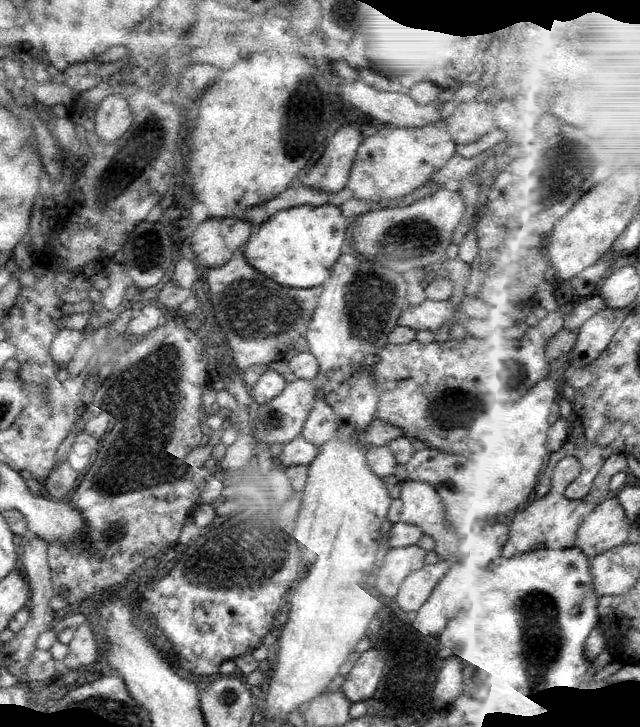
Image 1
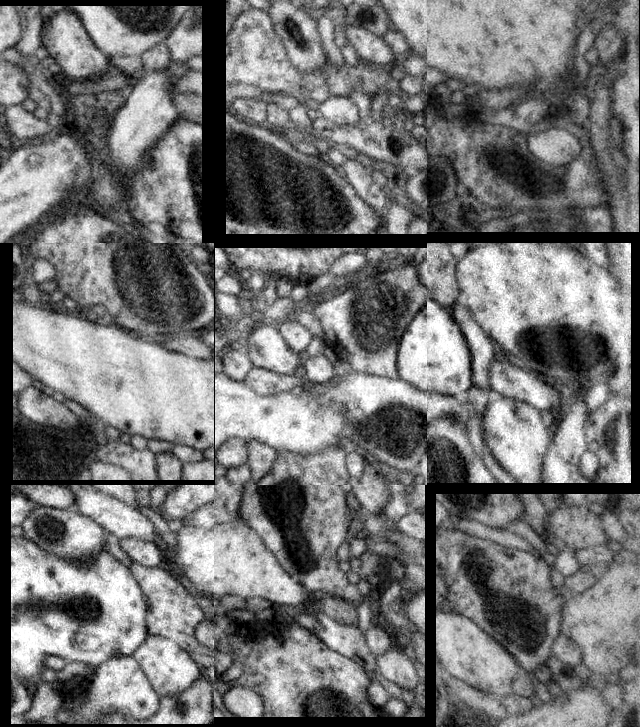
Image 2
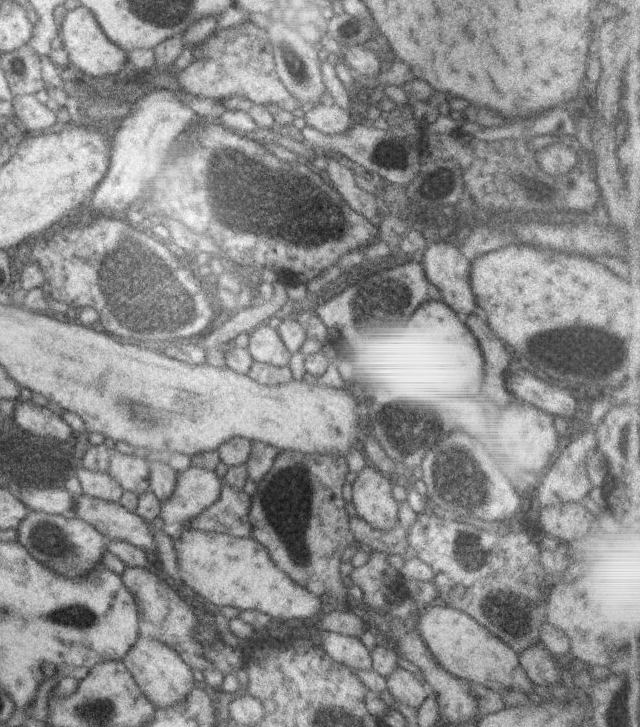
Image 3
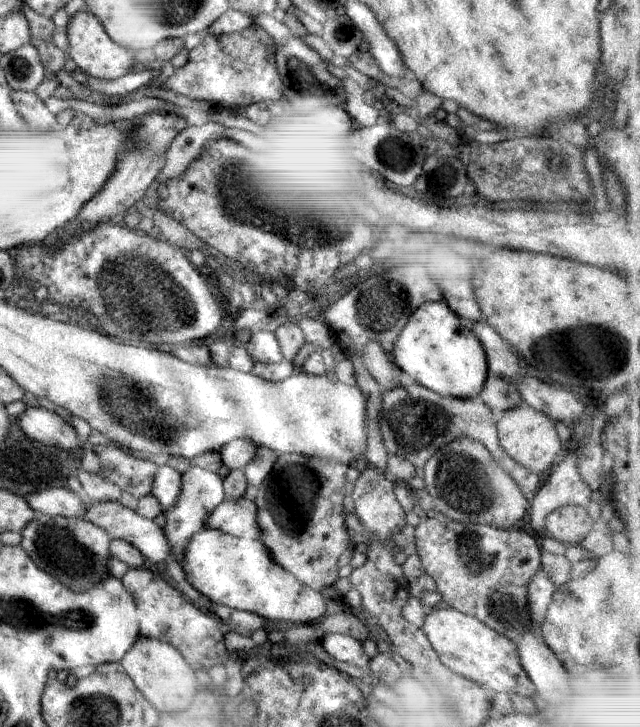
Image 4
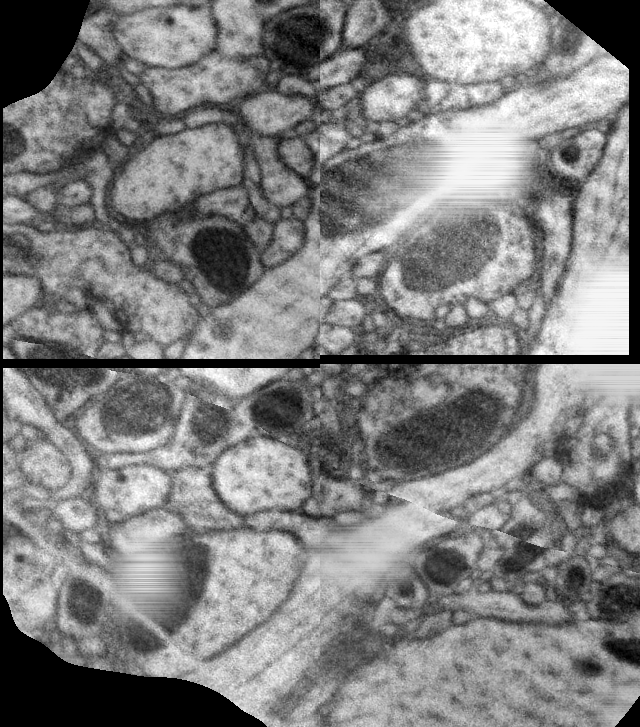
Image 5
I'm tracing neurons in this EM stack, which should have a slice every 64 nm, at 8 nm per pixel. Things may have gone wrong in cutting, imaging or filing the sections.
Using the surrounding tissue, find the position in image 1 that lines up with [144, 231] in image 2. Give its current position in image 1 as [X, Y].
[187, 538]

